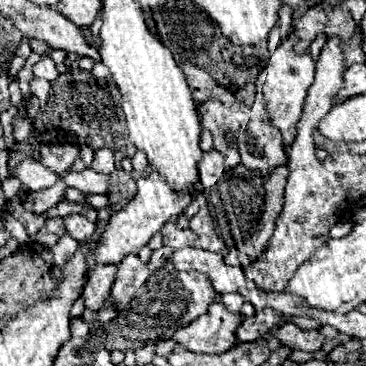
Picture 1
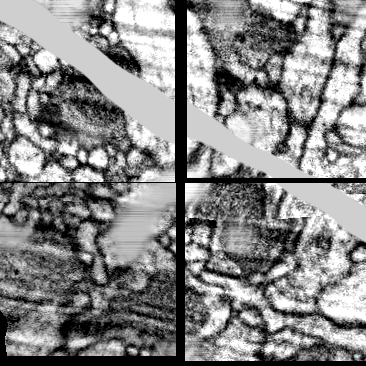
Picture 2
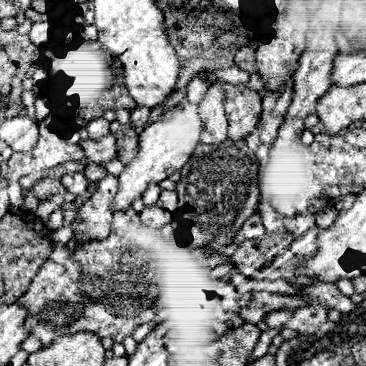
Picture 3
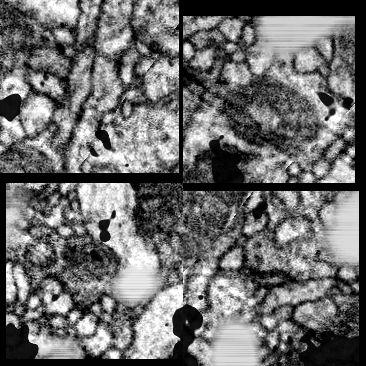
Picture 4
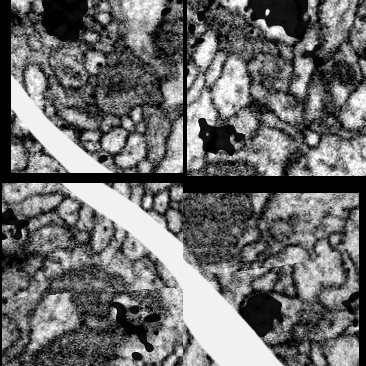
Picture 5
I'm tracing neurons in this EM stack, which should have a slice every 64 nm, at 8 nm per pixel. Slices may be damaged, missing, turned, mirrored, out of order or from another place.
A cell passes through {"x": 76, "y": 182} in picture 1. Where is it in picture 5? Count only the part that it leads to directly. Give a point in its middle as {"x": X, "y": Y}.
{"x": 136, "y": 151}

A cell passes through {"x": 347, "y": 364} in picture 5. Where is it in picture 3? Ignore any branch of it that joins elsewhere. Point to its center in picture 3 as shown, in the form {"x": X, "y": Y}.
{"x": 308, "y": 320}

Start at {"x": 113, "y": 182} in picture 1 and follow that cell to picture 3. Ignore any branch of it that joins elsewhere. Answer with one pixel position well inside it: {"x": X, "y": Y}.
{"x": 127, "y": 142}

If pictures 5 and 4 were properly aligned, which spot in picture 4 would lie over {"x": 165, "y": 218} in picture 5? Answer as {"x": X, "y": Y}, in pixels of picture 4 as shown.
{"x": 317, "y": 48}

